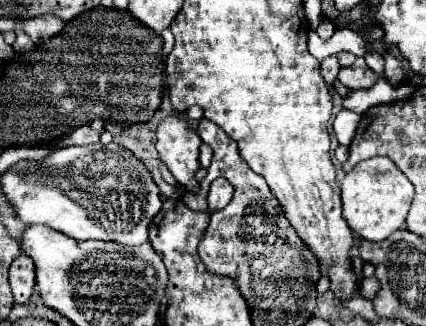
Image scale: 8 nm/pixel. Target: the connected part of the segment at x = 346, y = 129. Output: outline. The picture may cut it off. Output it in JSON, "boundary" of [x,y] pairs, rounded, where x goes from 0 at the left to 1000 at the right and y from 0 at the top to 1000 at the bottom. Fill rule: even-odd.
{"boundary":[[[803,334],[803,340],[789,353],[789,365],[784,365],[784,377],[779,377],[779,396],[784,396],[789,426],[793,426],[798,445],[812,445],[812,451],[822,445],[822,426],[831,420],[840,365],[845,365],[840,347],[822,347],[822,340],[812,340],[812,334]]]}

